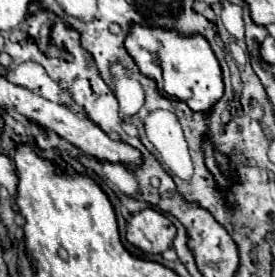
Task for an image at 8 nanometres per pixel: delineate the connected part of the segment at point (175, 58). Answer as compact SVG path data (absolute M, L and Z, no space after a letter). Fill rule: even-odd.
M133 25L131 33L125 41L125 47L129 55L135 59L139 65L141 73L147 77L157 79L157 85L161 93L189 101L189 99L199 99L201 109L209 109L215 101L221 99L223 95L223 79L221 79L221 67L207 43L201 35L191 35L191 37L181 37L175 31L163 31L163 29L147 29L141 25ZM155 65L161 67L161 73L155 73Z

